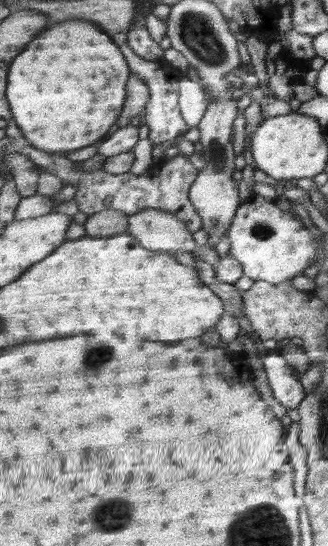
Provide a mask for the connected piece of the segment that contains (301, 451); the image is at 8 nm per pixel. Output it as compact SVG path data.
M293 422L288 428L289 451L293 451L293 467L295 467L295 489L302 499L307 495L310 477L308 449L302 444L300 433L302 424Z

